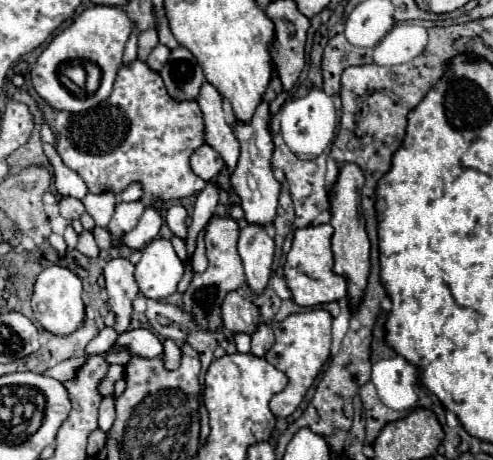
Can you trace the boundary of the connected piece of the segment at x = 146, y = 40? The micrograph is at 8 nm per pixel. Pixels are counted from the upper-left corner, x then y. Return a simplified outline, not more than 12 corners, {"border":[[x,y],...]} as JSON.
{"border":[[146,29],[138,37],[138,59],[146,61],[158,45],[156,29]]}

